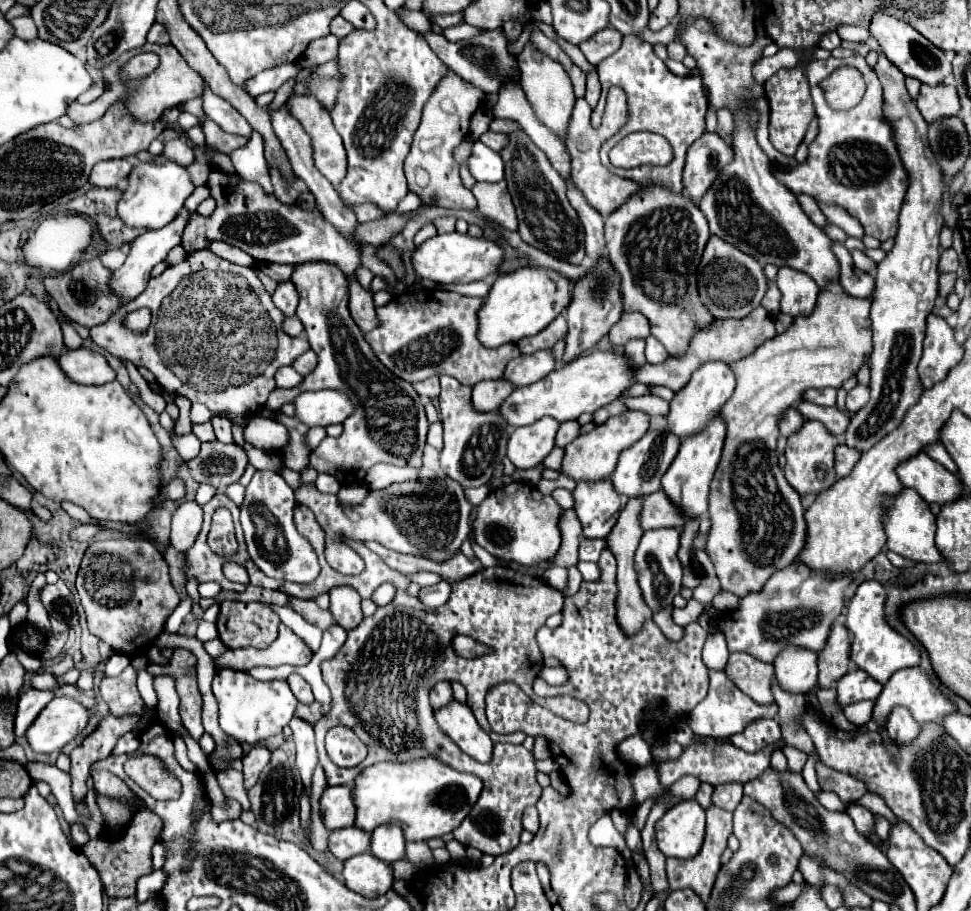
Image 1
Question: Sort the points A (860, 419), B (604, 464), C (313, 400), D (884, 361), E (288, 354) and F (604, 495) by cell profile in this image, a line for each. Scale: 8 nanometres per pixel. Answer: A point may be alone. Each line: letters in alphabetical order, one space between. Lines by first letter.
A D
B
C
E
F

